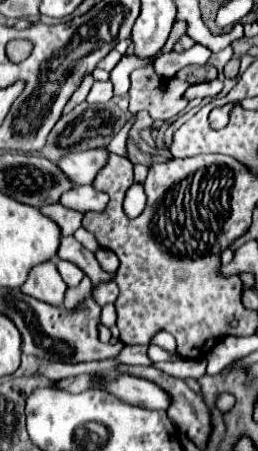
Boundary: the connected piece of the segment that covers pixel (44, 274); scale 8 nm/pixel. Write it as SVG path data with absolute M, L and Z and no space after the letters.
M47 261L35 269L31 269L27 281L23 283L21 291L25 295L31 295L43 303L49 303L53 307L61 307L65 299L67 285L61 279L57 267L53 261Z

